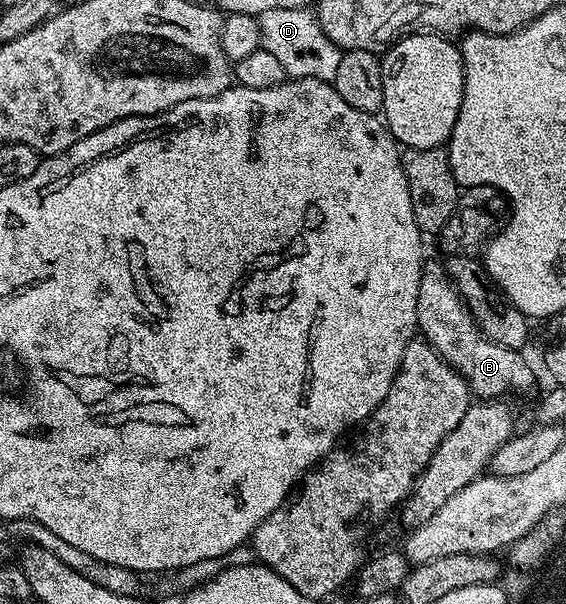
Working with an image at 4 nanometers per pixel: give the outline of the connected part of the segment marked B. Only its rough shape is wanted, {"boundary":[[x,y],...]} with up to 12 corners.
{"boundary":[[424,262],[418,334],[483,401],[527,395],[535,371],[497,345]]}

